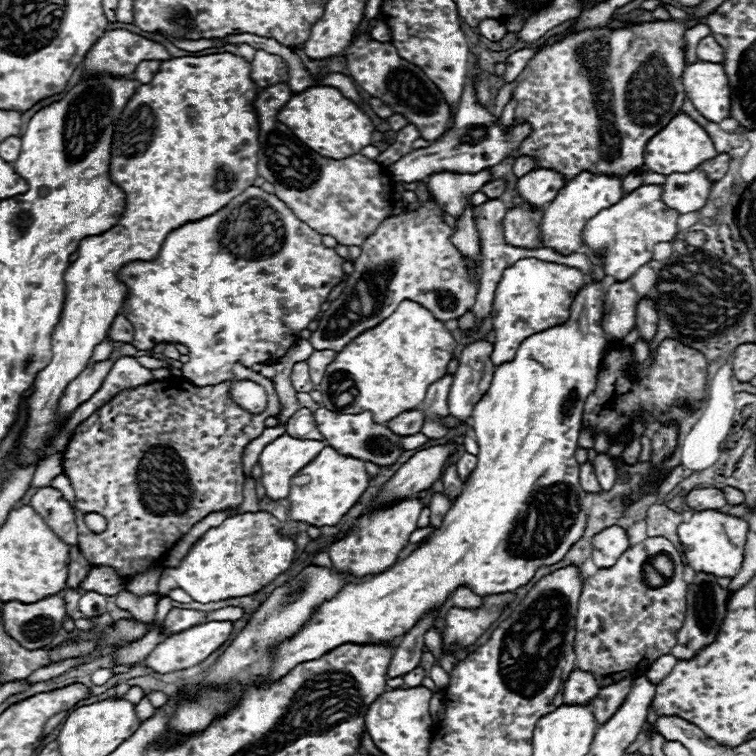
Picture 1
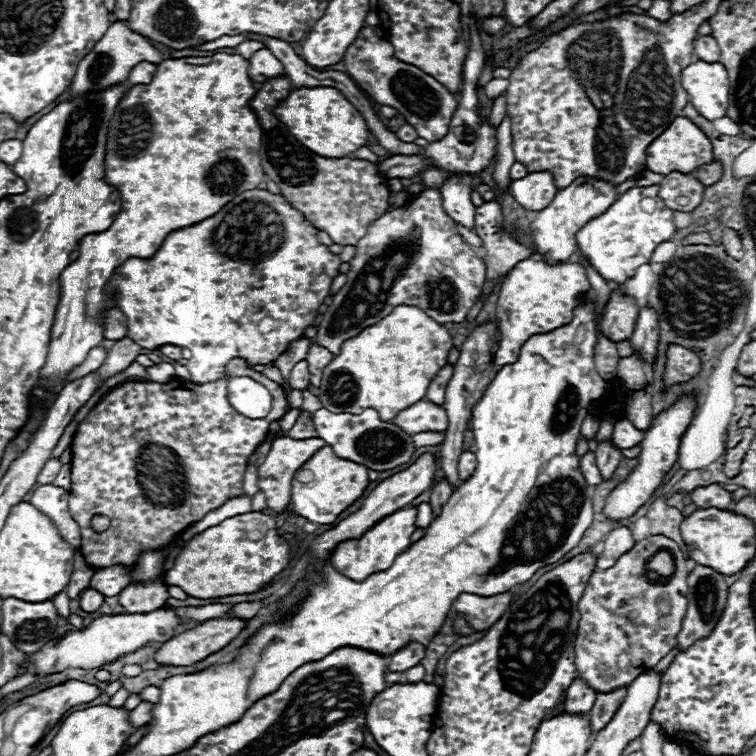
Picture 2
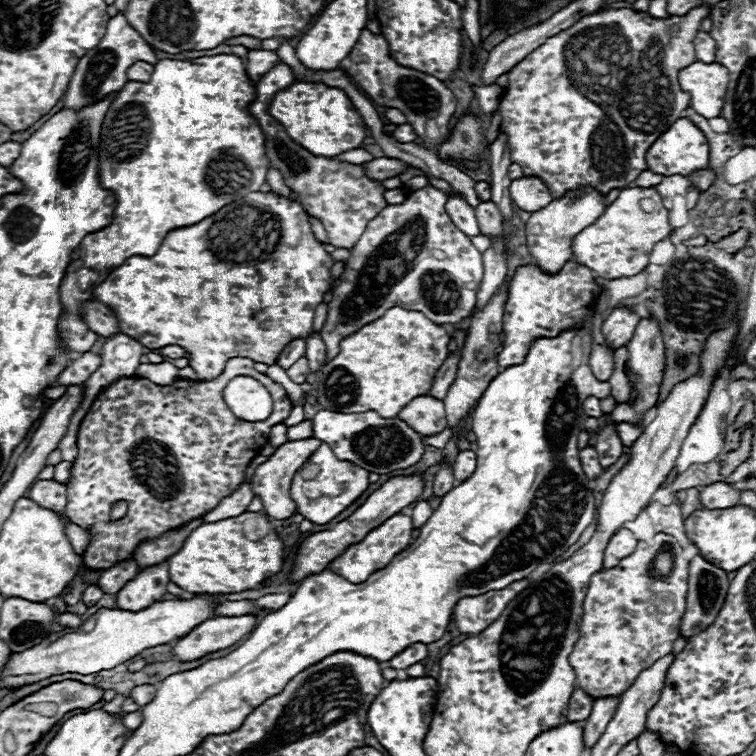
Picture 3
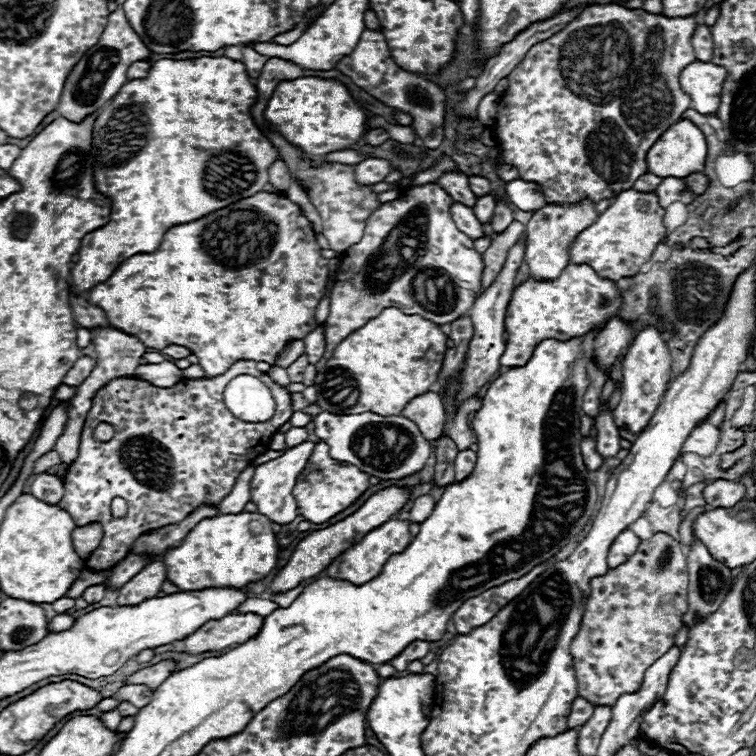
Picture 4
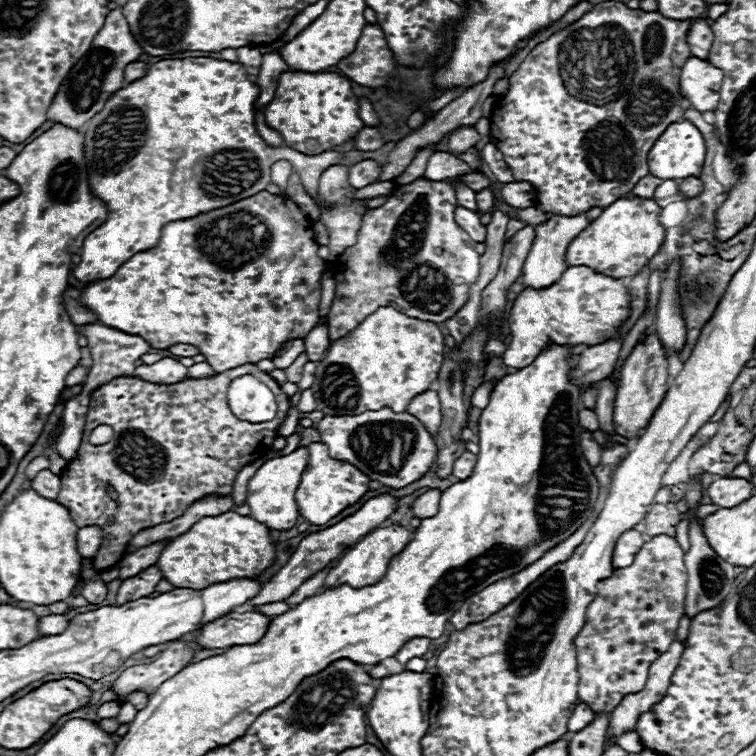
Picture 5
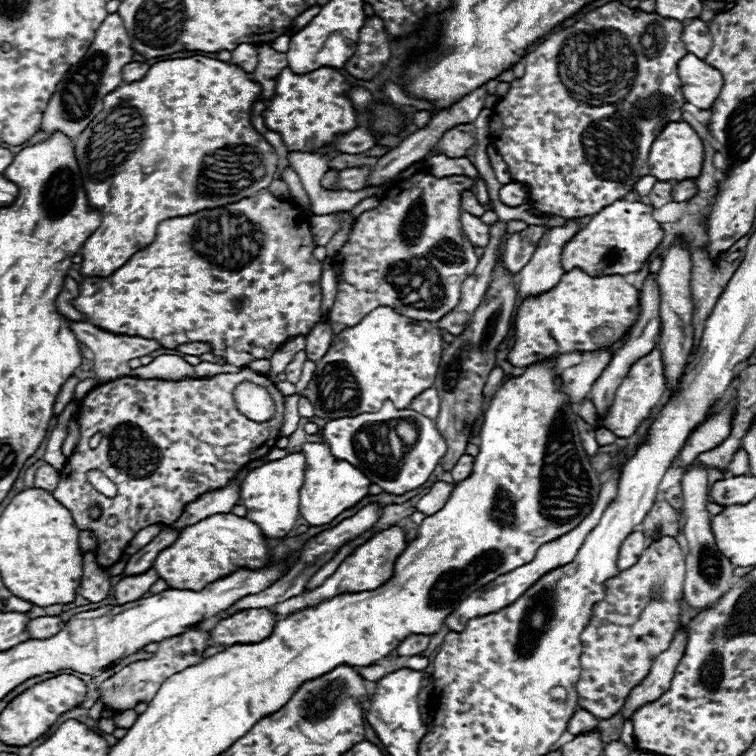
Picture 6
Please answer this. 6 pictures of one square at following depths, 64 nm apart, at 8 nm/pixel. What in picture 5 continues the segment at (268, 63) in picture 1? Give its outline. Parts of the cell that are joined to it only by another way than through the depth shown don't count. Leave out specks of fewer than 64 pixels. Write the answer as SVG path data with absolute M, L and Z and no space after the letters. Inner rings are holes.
M242 46L236 50L238 54L238 62L246 68L248 74L258 74L260 70L260 62L262 62L262 54L256 46Z

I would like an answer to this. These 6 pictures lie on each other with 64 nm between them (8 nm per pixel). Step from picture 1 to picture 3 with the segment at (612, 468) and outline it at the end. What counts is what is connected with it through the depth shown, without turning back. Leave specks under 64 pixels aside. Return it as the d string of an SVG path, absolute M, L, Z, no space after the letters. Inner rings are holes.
M604 424L596 432L596 452L600 454L600 466L608 468L622 454L622 442L616 432L616 424Z

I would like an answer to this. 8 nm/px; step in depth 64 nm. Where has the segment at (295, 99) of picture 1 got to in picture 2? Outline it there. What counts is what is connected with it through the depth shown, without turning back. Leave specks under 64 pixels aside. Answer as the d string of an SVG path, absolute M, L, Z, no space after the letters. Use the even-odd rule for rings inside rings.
M330 86L294 88L282 102L278 102L278 106L274 108L274 116L288 126L290 134L300 144L326 158L344 158L364 146L370 136L370 130L360 112L344 98L340 90Z

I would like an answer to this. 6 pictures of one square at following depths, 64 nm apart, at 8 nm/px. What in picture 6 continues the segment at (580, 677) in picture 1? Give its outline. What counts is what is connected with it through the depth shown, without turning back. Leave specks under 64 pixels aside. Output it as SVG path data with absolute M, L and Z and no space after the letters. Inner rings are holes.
M576 710L574 716L572 716L570 722L568 722L568 732L572 732L574 736L592 732L592 730L596 730L596 728L598 728L598 720L596 720L592 714L588 714L586 710Z

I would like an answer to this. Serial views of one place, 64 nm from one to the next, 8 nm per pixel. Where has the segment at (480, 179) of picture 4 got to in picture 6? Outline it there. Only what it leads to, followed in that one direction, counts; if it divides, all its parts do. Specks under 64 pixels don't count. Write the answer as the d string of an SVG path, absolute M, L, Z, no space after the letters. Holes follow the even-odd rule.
M424 170L414 174L410 180L392 182L392 186L382 194L380 204L358 216L346 244L334 258L338 294L332 310L328 312L334 334L340 334L344 328L354 326L376 306L392 306L396 312L408 318L424 318L436 322L458 304L460 284L464 278L472 276L472 270L478 266L474 246L468 242L460 224L462 192L470 190L470 186L472 180L468 176L436 178Z

